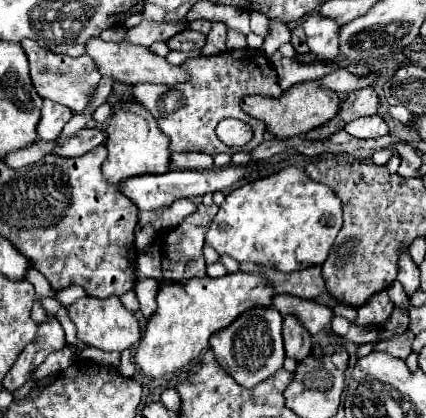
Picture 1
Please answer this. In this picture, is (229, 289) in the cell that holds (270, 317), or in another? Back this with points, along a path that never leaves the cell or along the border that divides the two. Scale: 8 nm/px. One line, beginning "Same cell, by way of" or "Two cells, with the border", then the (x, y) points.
Two cells, with the border (209, 347), (211, 335), (229, 326), (240, 314), (256, 306), (266, 307), (272, 305)

